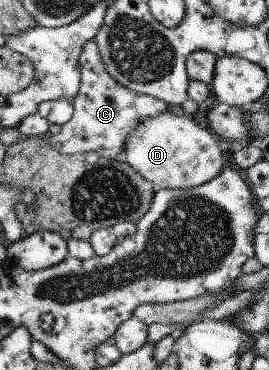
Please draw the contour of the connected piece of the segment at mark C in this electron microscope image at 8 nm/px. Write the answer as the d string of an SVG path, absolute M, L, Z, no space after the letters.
M95 41L87 42L80 55L80 90L77 93L75 115L73 119L62 125L62 131L57 135L49 135L50 142L59 151L69 154L94 152L105 159L113 159L125 150L125 141L133 129L149 117L157 117L165 113L167 105L160 99L147 94L138 94L117 83L101 59L100 48Z

